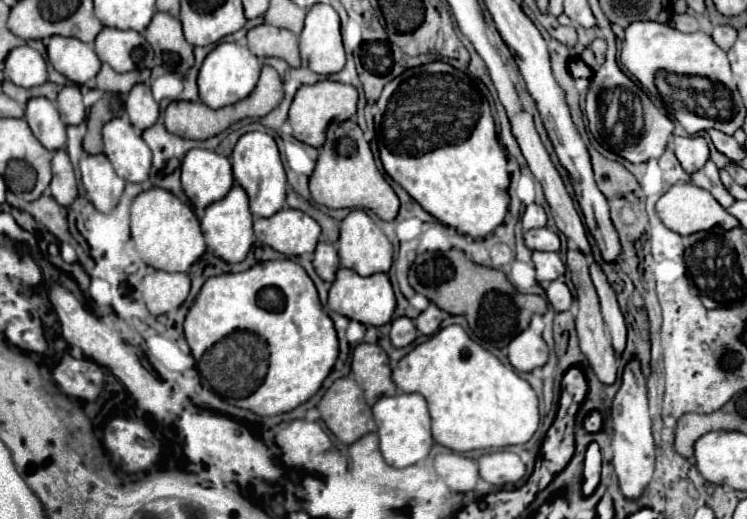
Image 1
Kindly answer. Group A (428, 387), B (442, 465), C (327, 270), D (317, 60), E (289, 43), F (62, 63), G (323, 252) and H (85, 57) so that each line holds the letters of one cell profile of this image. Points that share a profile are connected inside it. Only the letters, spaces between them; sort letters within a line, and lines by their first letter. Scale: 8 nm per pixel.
A
B
C G
D
E
F H

